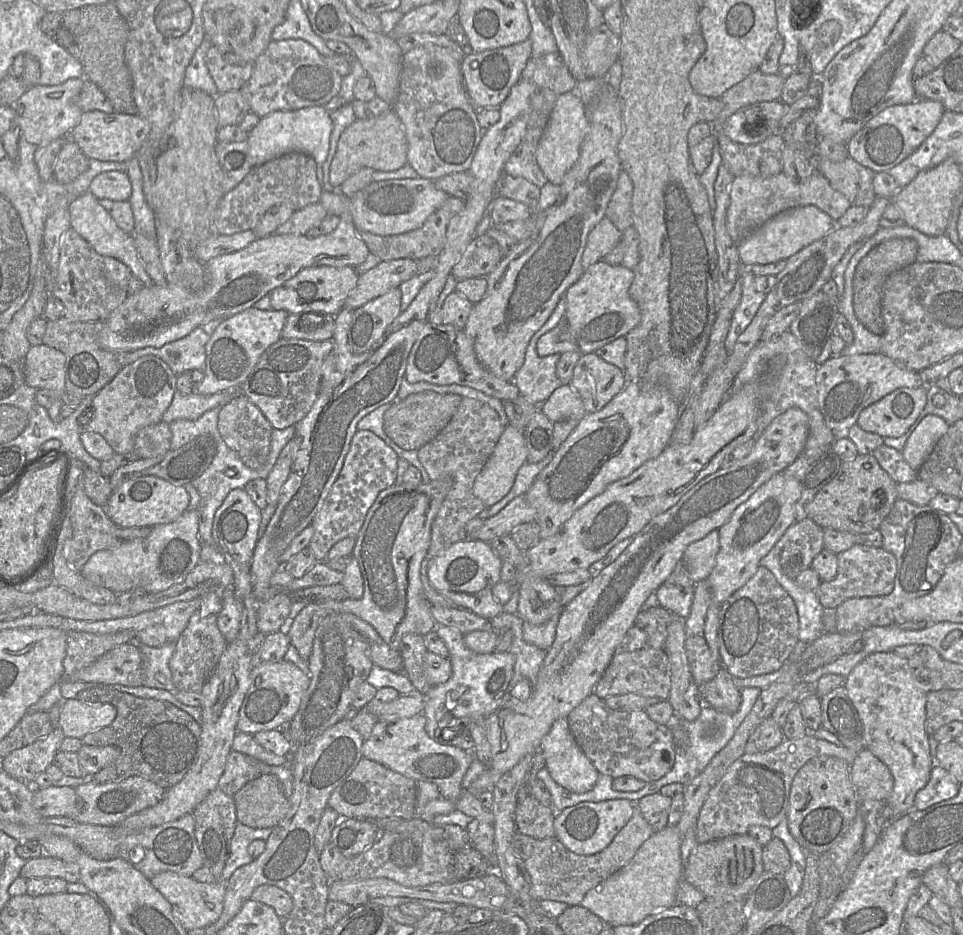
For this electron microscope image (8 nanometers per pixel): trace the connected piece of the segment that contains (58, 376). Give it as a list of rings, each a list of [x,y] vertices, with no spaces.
[[[44,344],[30,346],[25,358],[25,384],[63,395],[65,390],[65,356]]]

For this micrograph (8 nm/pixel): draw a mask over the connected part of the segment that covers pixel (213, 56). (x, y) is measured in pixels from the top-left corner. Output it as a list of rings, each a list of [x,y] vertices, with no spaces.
[[[213,45],[206,53],[205,62],[220,94],[239,90],[250,78],[254,68],[254,63],[244,65],[228,63]]]

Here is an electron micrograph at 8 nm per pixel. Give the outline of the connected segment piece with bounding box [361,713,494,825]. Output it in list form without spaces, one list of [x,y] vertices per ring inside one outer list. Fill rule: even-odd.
[[[424,714],[395,721],[378,721],[362,744],[362,757],[382,764],[414,781],[426,781],[437,785],[441,798],[455,802],[456,809],[479,821],[493,825],[494,816],[475,796],[462,788],[463,777],[474,758],[472,752],[456,746],[439,743],[425,731]]]

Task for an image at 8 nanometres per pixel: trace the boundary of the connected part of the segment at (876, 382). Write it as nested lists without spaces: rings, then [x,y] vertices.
[[[880,353],[832,355],[816,373],[818,402],[828,428],[835,437],[846,435],[856,424],[860,412],[887,394],[902,387],[921,387],[924,384],[918,372],[900,368],[891,358]]]

